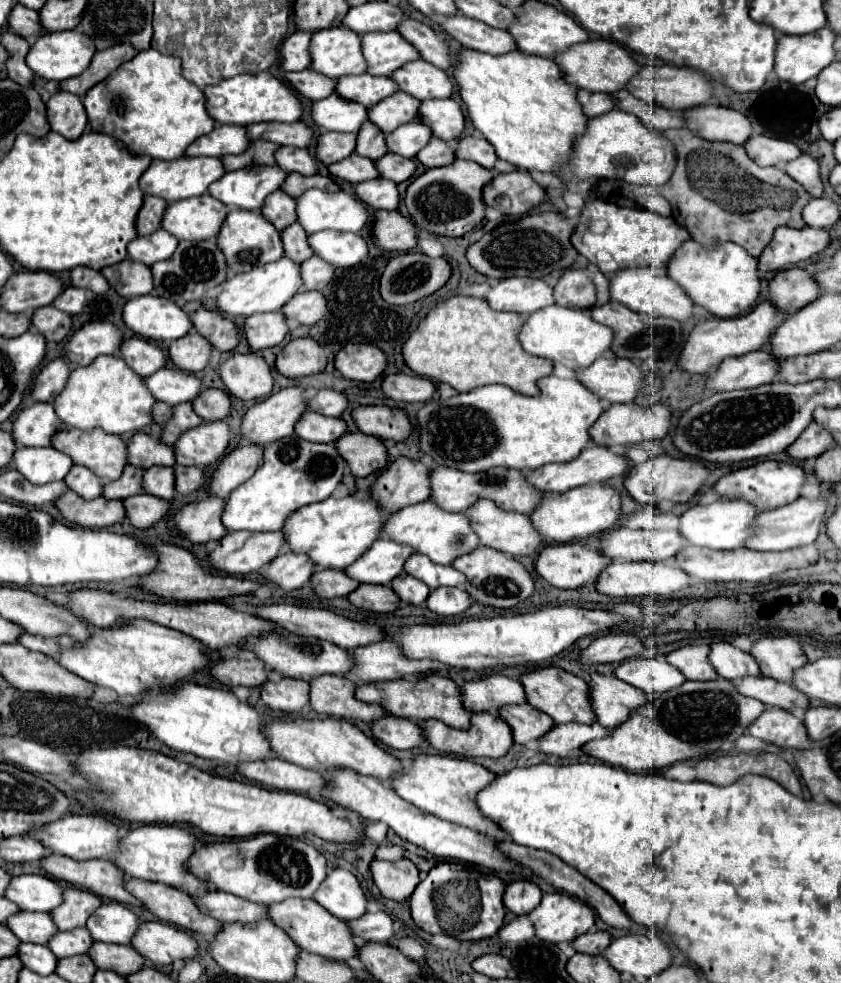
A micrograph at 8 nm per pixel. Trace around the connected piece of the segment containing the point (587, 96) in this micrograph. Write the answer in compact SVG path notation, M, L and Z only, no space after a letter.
M579 90L579 92L577 92L577 98L579 98L579 104L581 104L581 108L583 108L583 114L589 116L589 118L599 116L599 114L609 112L609 110L615 110L615 104L611 104L609 94Z

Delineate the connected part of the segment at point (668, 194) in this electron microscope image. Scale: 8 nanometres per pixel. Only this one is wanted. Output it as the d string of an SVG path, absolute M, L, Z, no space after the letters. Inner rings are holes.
M687 128L665 130L663 136L675 144L677 168L669 182L655 188L655 192L671 204L673 218L687 228L693 240L705 246L731 240L757 258L771 242L775 228L805 226L801 210L811 196L781 168L761 168L747 158L743 146L711 144L691 136Z

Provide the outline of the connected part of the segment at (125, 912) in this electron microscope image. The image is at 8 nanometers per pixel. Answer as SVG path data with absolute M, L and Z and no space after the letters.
M111 902L101 904L87 920L87 930L93 940L129 944L135 928L139 928L139 918L123 904Z

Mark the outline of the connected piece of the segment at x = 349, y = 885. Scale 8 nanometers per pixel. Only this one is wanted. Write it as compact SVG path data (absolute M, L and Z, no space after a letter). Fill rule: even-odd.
M343 868L327 872L327 878L321 882L313 898L339 920L353 920L365 914L367 898L359 886L359 880Z

